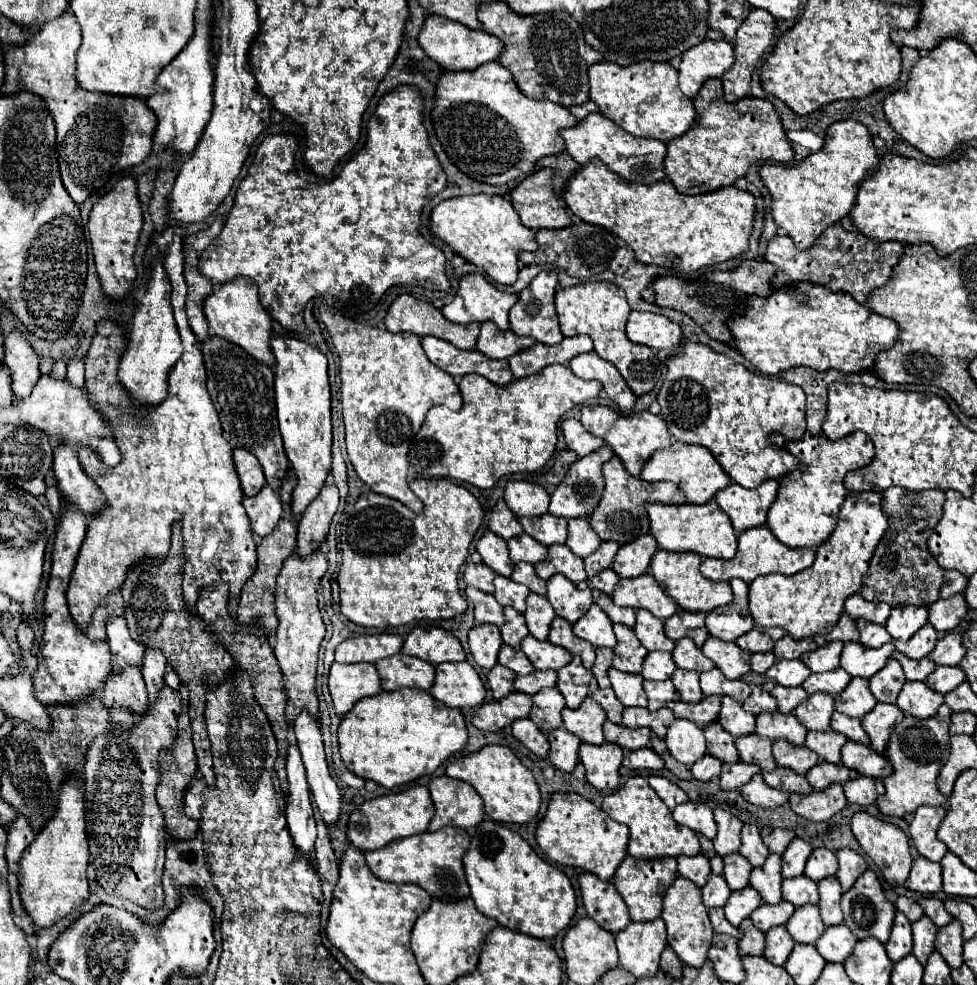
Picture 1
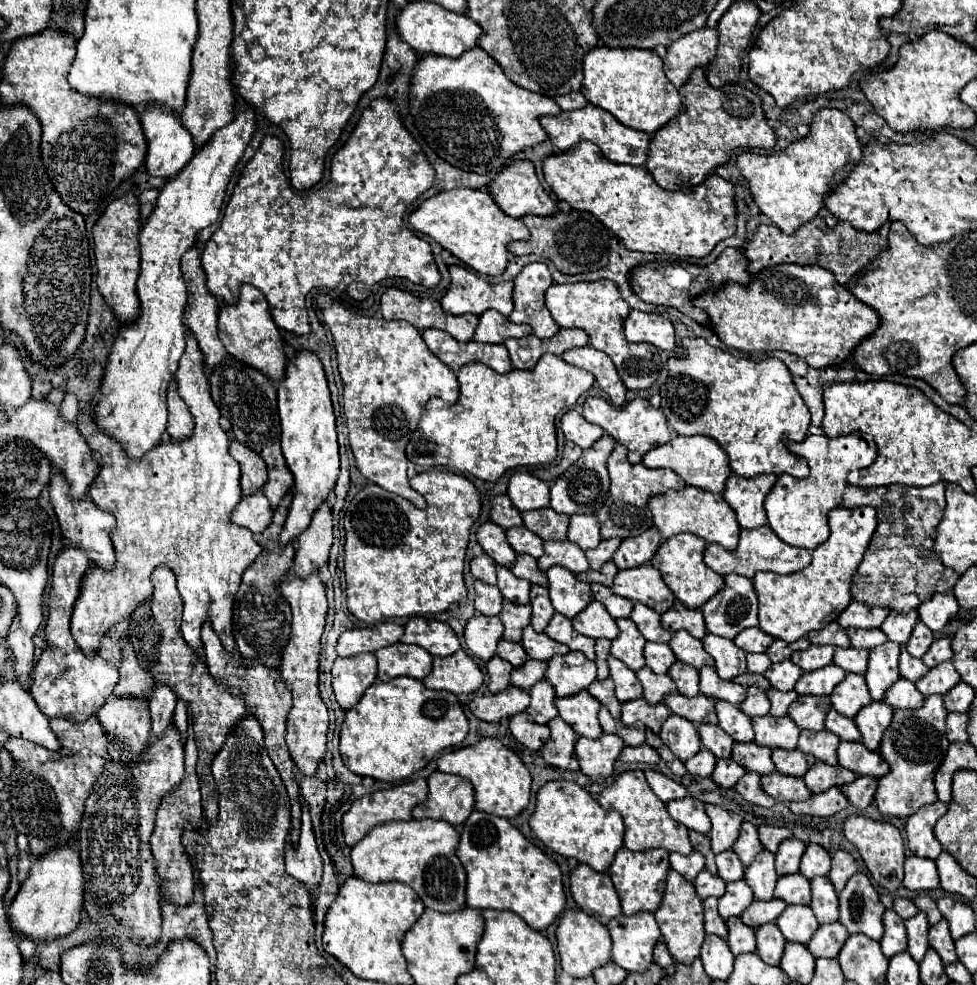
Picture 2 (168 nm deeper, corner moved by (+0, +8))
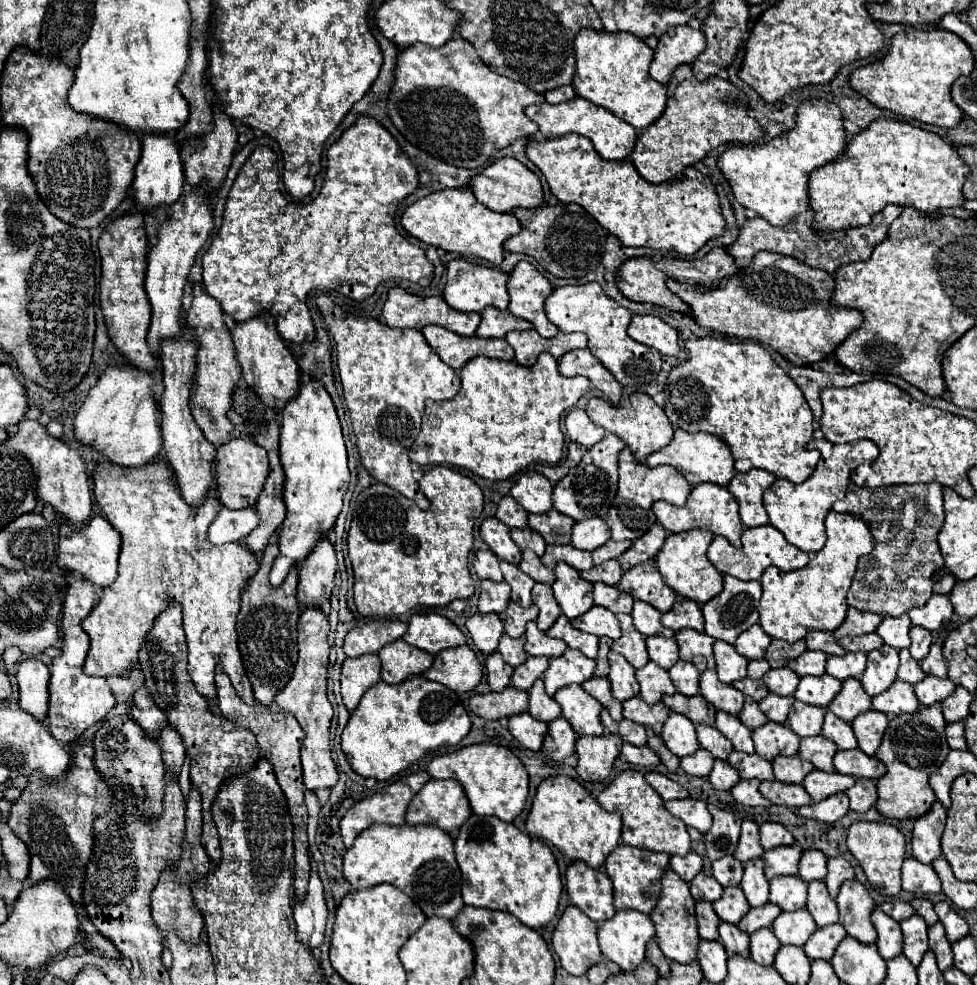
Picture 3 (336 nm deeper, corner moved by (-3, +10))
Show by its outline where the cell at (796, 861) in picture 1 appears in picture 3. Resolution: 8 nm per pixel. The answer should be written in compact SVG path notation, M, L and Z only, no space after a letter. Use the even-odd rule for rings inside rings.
M791 845L791 847L775 847L771 851L763 853L765 861L765 877L773 879L779 875L797 875L801 859L801 847Z

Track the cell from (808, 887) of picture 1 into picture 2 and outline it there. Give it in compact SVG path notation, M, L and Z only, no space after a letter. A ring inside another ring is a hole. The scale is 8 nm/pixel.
M800 873L794 875L782 875L774 889L776 899L784 899L790 905L808 905L812 897L810 879L806 879Z

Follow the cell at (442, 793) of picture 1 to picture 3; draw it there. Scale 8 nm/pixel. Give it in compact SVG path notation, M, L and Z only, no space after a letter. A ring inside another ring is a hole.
M431 779L411 799L409 809L405 813L405 823L433 825L449 833L461 827L469 815L471 815L469 801L459 783Z

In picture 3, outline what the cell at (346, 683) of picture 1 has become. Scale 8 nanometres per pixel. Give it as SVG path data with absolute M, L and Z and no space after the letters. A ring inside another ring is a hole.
M361 655L357 659L345 659L341 671L341 697L347 711L353 711L363 693L381 679L381 661L377 655Z

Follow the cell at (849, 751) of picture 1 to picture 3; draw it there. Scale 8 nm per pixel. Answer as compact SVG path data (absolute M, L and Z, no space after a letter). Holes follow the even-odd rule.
M851 749L851 751L837 751L833 759L835 771L843 775L853 775L853 777L865 777L865 779L879 779L885 773L885 765L875 759L865 755L861 749Z

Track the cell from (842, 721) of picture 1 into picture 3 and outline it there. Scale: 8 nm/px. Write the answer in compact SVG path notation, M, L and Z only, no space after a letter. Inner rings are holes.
M827 711L827 715L825 715L821 735L831 739L839 749L855 749L857 747L857 739L855 739L851 725L841 721L839 717L835 717L831 711Z

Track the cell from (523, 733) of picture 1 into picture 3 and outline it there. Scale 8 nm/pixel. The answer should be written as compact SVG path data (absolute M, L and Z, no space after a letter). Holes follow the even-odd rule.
M529 713L509 717L509 733L527 749L539 751L547 735L547 723L533 719Z

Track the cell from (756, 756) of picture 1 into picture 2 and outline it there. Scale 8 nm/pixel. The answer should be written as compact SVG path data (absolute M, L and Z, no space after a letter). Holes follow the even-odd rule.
M754 741L752 743L734 743L732 759L736 759L736 763L746 767L748 771L756 771L760 775L766 775L766 773L774 771L770 749L760 747Z

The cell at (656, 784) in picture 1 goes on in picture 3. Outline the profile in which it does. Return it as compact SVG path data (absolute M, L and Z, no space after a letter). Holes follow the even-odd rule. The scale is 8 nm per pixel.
M649 771L645 773L645 779L647 783L665 799L665 801L671 801L671 799L685 799L687 797L687 791L675 783L673 779L665 777L663 773L655 773L655 771Z

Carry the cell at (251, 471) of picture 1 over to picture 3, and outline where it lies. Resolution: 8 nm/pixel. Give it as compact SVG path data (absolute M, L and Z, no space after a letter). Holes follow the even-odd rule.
M231 439L229 443L221 445L217 449L215 457L215 481L217 481L217 493L223 507L229 509L245 509L253 507L259 493L263 491L265 479L269 475L269 459L263 447L255 445L251 439Z

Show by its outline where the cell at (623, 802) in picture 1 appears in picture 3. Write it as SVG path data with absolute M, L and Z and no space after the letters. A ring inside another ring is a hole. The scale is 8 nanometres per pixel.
M623 771L619 773L597 797L599 805L605 811L619 811L623 817L623 831L621 841L631 847L643 847L649 851L663 851L669 855L687 855L691 841L683 821L667 813L663 807L663 799L655 793L655 789L645 781L643 773L639 771Z

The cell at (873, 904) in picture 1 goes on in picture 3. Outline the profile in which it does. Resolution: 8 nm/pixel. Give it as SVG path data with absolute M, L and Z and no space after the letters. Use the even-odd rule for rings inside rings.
M857 879L845 881L835 901L839 901L839 923L845 931L861 943L875 943L877 933L871 923L875 903L867 889Z

